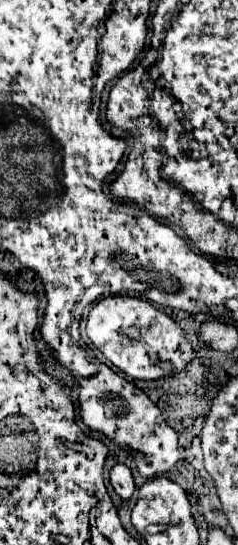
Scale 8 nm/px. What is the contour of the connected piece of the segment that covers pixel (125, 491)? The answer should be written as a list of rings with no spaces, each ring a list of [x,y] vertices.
[[[116,464],[110,472],[110,484],[120,498],[128,500],[134,492],[134,478],[132,478],[130,468],[126,464]]]

